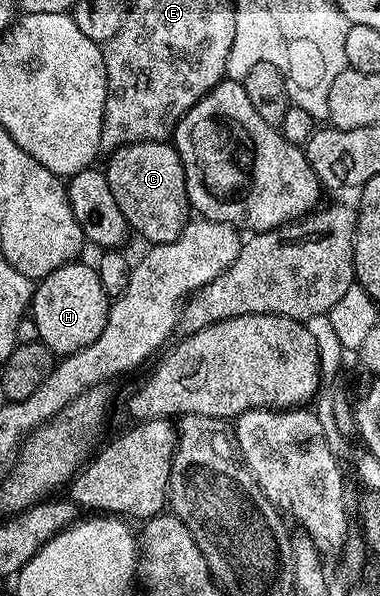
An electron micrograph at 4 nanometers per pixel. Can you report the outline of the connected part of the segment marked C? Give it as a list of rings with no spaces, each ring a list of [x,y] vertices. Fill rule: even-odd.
[[[168,140],[135,142],[111,151],[107,158],[108,166],[103,167],[103,172],[110,184],[110,193],[129,227],[135,233],[137,230],[148,244],[178,240],[180,233],[188,227],[190,207],[186,172],[175,145]]]

